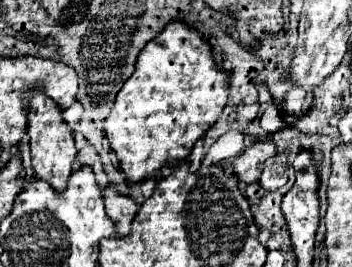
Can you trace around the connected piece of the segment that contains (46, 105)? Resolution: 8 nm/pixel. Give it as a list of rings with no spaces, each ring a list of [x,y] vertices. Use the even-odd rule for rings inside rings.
[[[31,91],[31,109],[29,109],[29,125],[27,125],[27,133],[31,137],[31,163],[33,163],[33,171],[35,177],[41,181],[47,181],[55,191],[65,191],[67,179],[73,171],[73,163],[75,163],[75,143],[73,143],[73,133],[67,127],[67,123],[61,117],[61,109],[57,107],[57,103],[49,101],[49,97],[45,97],[41,91]]]

